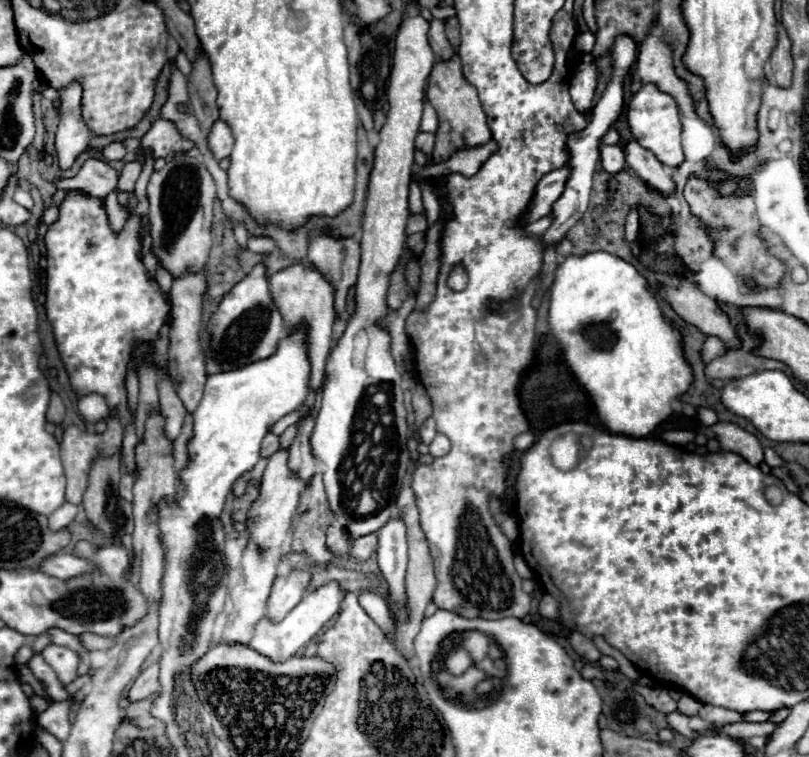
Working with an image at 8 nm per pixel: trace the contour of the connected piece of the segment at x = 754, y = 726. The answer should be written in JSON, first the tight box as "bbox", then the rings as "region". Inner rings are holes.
{"bbox":[714,721,778,741],"region":[[[740,721],[740,723],[730,723],[730,725],[724,725],[720,729],[714,729],[718,733],[724,733],[732,739],[742,739],[742,741],[748,741],[750,737],[756,737],[756,735],[772,735],[776,731],[778,723],[772,723],[772,721],[766,721],[766,723],[746,723],[746,721]]]}

